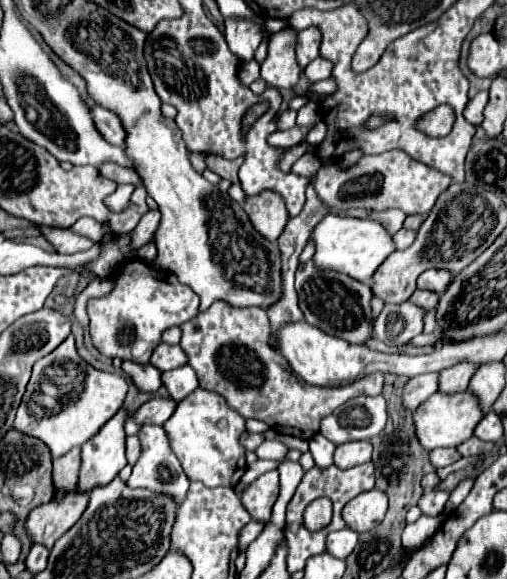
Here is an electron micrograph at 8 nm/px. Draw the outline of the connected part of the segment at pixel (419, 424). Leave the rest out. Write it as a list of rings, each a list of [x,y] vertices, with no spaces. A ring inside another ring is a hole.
[[[435,392],[431,398],[427,398],[415,412],[413,412],[413,424],[417,440],[425,450],[433,448],[451,448],[459,446],[467,438],[473,436],[473,428],[483,418],[479,410],[479,402],[471,392],[459,392],[459,394],[441,394]]]

